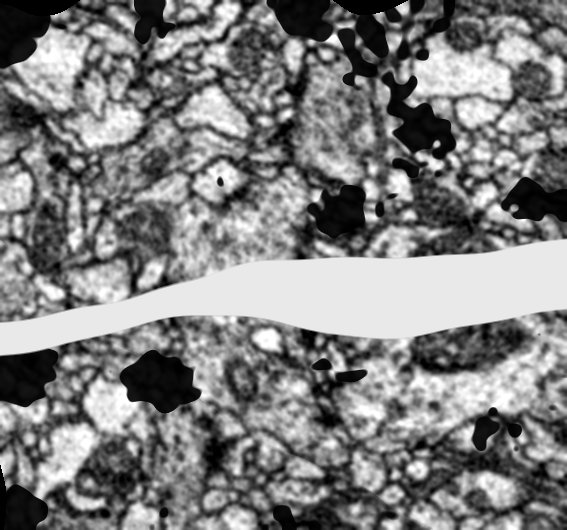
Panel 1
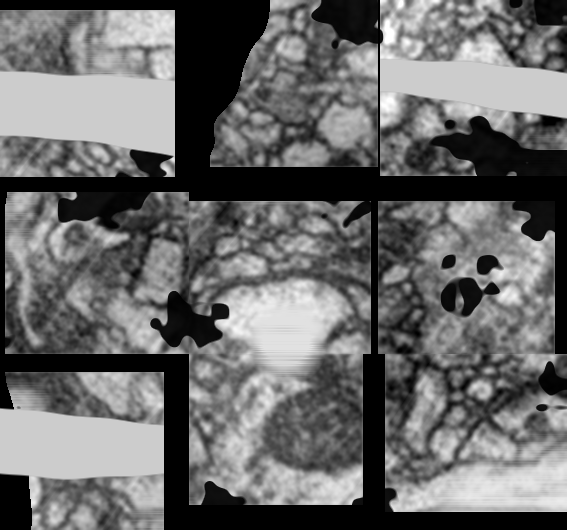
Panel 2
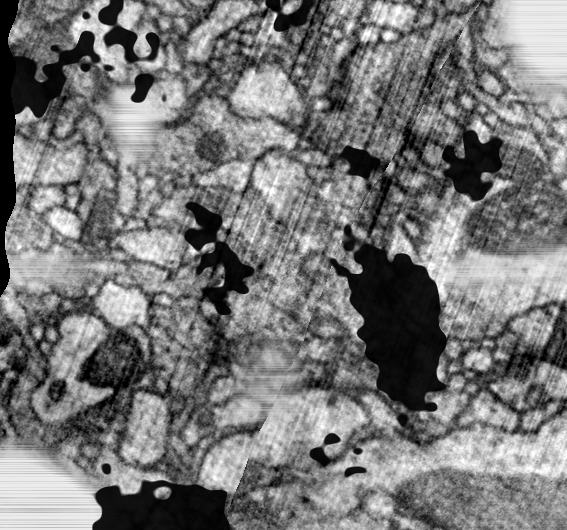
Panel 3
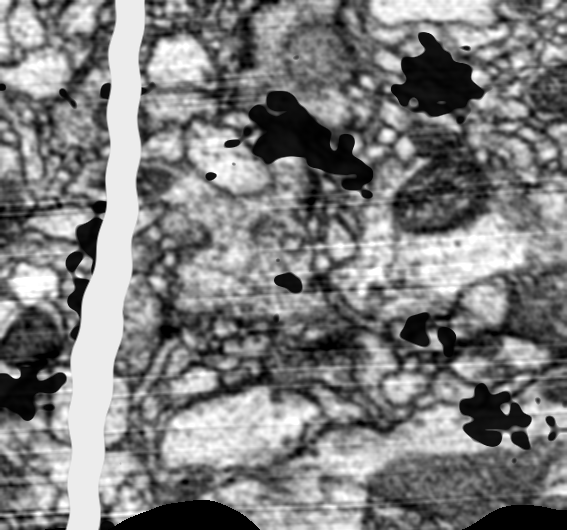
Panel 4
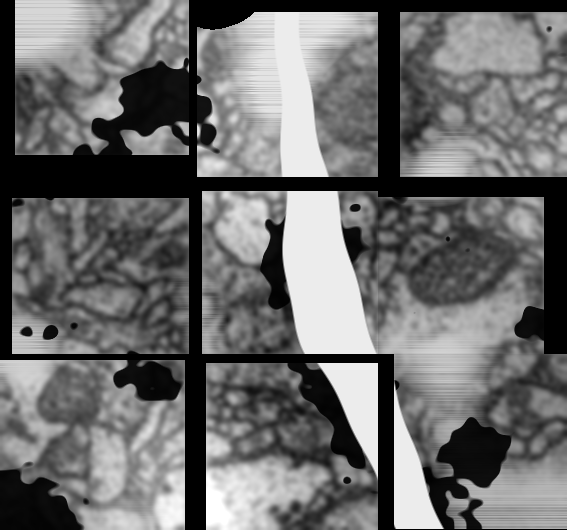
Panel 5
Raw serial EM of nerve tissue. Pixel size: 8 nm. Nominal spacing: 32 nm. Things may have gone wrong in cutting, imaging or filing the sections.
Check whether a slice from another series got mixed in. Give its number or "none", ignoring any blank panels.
none

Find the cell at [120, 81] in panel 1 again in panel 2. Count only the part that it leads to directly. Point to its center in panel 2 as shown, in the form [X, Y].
[392, 22]

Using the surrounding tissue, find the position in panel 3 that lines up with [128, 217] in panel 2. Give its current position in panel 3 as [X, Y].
[111, 370]

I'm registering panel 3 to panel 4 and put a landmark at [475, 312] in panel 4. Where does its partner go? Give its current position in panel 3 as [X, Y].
[520, 335]

